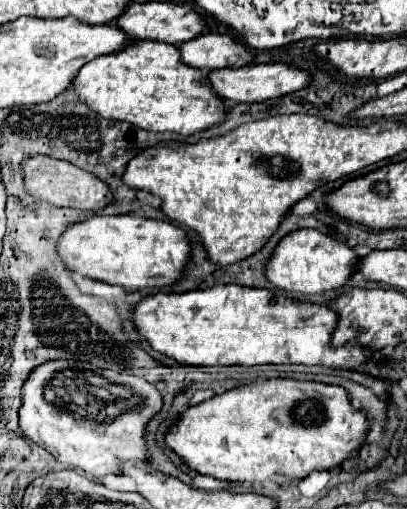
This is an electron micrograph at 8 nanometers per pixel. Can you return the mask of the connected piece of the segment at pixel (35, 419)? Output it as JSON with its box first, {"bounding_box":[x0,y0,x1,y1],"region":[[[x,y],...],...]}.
{"bounding_box":[20,360,162,478],"region":[[[56,360],[38,366],[24,382],[20,426],[32,442],[48,450],[58,462],[80,468],[94,478],[104,478],[108,474],[122,474],[120,464],[126,460],[148,462],[144,434],[148,422],[160,412],[160,408],[162,394],[154,384],[146,382],[144,378],[120,374],[114,370],[80,370],[70,360]]]}

